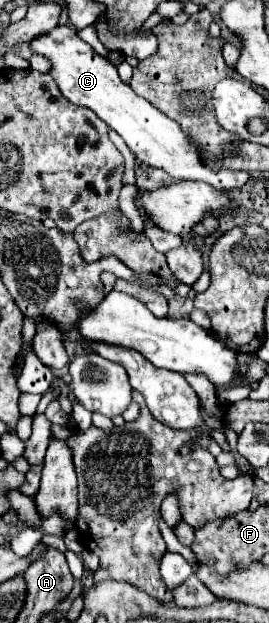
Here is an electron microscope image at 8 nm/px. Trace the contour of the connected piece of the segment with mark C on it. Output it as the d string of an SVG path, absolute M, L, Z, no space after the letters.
M56 25L50 33L38 35L30 41L32 53L38 53L50 61L48 75L54 77L54 81L60 87L60 93L72 101L74 105L82 105L92 109L108 127L112 127L124 143L132 149L136 159L144 165L162 167L166 173L170 173L176 179L186 181L208 181L216 189L236 189L242 187L249 180L247 171L208 171L198 161L196 147L188 141L188 137L182 133L176 121L170 121L162 111L158 111L152 103L138 97L130 85L122 83L118 77L116 67L98 55L92 45L82 41L74 29L68 25Z

